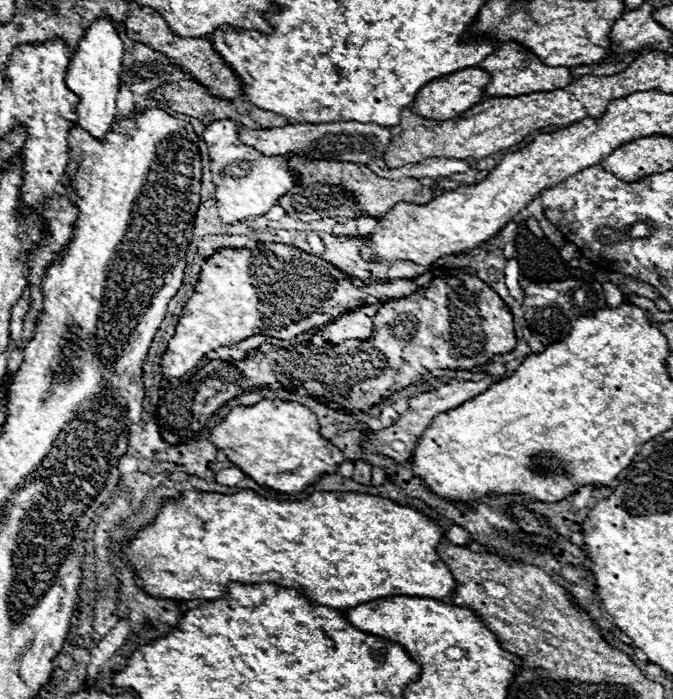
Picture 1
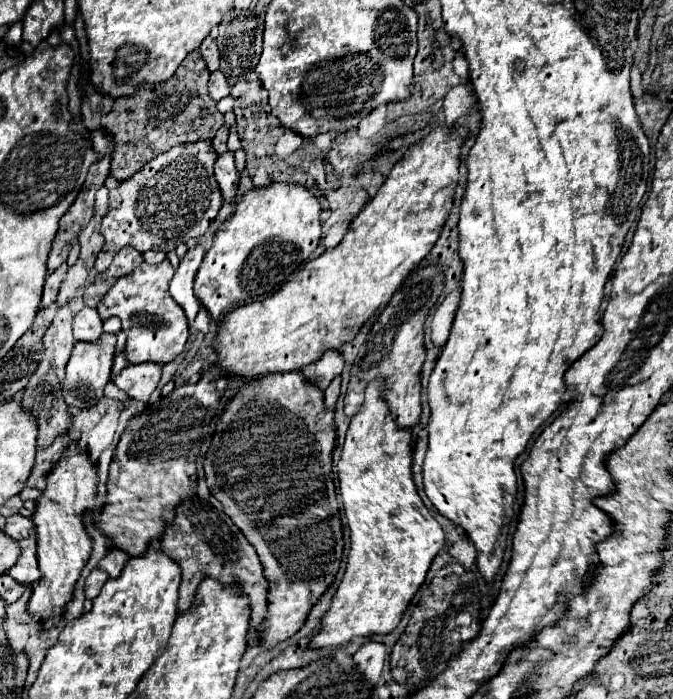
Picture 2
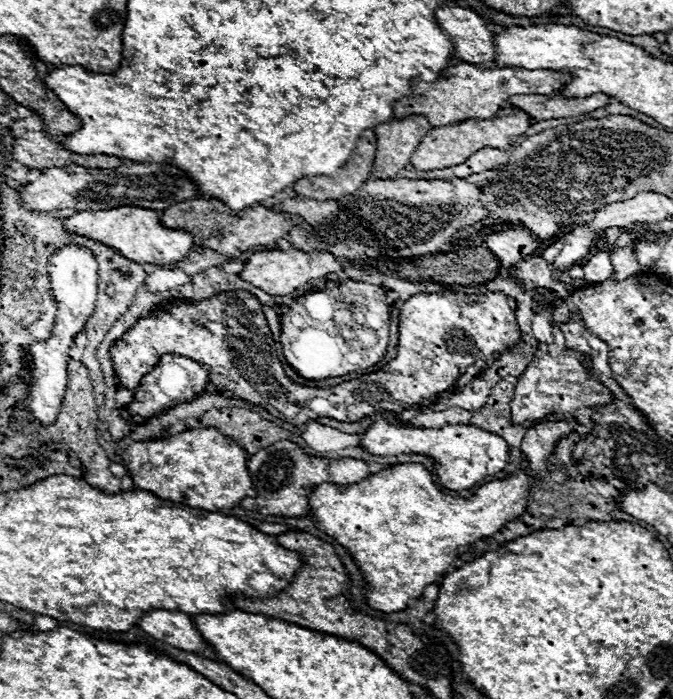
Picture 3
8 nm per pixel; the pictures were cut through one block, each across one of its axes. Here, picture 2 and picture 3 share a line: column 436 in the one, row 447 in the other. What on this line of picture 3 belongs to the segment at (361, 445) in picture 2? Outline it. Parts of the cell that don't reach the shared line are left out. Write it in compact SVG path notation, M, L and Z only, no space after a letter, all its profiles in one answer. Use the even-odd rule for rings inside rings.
M544 420L536 422L524 436L522 452L530 462L530 470L544 474L548 472L548 460L550 454L558 442L558 438L572 432L572 424L566 420Z

